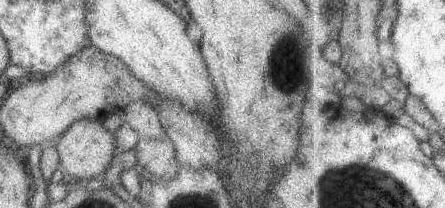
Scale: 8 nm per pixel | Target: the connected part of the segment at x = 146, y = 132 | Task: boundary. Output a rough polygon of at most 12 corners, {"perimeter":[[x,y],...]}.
{"perimeter":[[144,101],[122,109],[127,126],[139,139],[166,137],[159,116]]}

